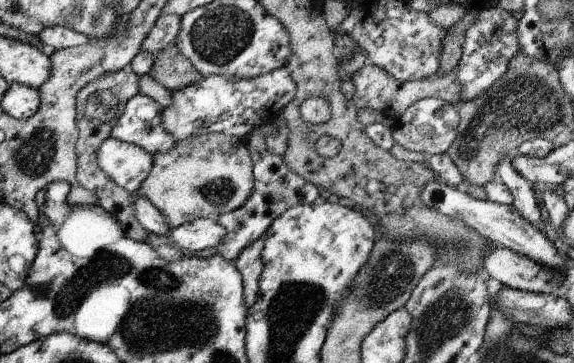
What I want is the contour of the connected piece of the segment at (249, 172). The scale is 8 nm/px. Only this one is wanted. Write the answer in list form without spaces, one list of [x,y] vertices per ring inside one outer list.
[[[223,134],[195,135],[190,139],[177,142],[171,151],[160,152],[153,156],[152,169],[149,176],[141,183],[137,194],[149,199],[165,216],[171,229],[187,224],[199,217],[215,217],[226,215],[237,210],[246,203],[253,194],[254,164],[247,152],[245,139]]]

